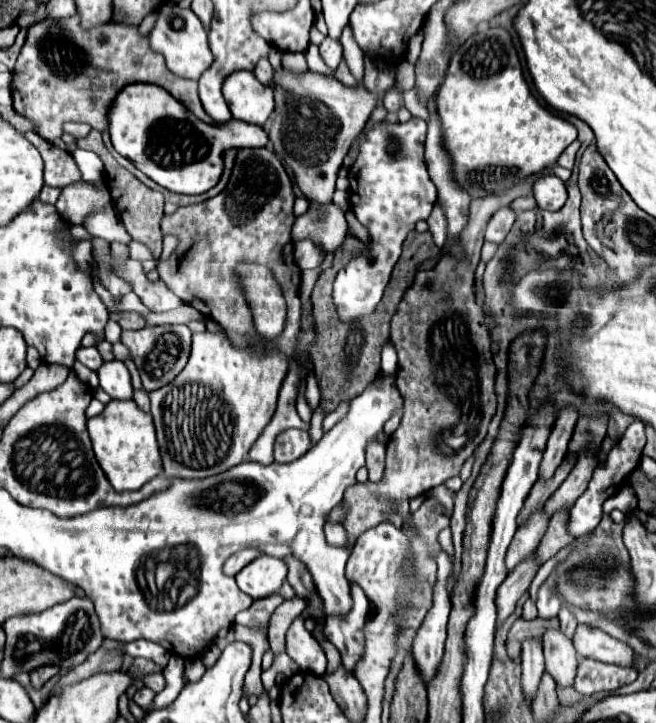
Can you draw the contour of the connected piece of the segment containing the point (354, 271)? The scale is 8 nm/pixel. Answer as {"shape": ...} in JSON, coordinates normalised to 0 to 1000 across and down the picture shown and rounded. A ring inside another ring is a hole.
{"shape":[[[625,163],[622,169],[582,166],[549,183],[549,213],[530,238],[534,285],[543,302],[561,315],[567,335],[564,351],[543,354],[515,376],[506,415],[521,445],[540,445],[567,434],[582,415],[582,404],[595,387],[595,376],[610,357],[613,337],[637,304],[649,304],[665,279],[665,260],[652,246],[646,227],[649,169]]]}

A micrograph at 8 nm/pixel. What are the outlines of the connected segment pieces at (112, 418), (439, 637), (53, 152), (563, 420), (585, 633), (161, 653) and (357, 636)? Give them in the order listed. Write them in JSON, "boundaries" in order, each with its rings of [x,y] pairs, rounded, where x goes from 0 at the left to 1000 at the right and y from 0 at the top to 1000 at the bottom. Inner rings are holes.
{"boundaries":[[[[171,553],[152,575],[134,581],[134,598],[140,606],[146,636],[159,647],[159,656],[174,678],[213,678],[226,664],[247,653],[232,575],[220,573],[204,553]]],[[[671,763],[665,769],[668,777],[668,802],[662,808],[662,833],[652,844],[640,871],[631,880],[631,913],[646,935],[646,941],[655,941],[665,932],[668,918],[674,916],[677,905],[677,885],[680,885],[680,863],[686,849],[686,824],[680,816],[683,797],[689,791],[689,775],[680,763]]],[[[43,183],[40,191],[58,205],[58,210],[67,219],[67,254],[70,257],[98,260],[98,257],[113,254],[113,252],[119,252],[125,246],[107,210],[91,207],[88,202],[76,199],[73,194],[61,191],[52,183]]],[[[863,564],[851,573],[845,592],[838,598],[838,606],[835,606],[835,617],[832,617],[826,642],[823,642],[826,661],[838,661],[845,656],[845,650],[854,645],[857,633],[863,631],[866,611],[872,606],[872,595],[875,595],[878,581],[881,581],[881,570],[875,570],[875,564]]],[[[884,863],[875,877],[875,896],[890,910],[905,910],[912,916],[939,918],[951,924],[966,924],[966,899],[957,891],[948,891],[945,885],[936,885],[930,877],[899,869],[893,863]]],[[[207,885],[207,888],[195,888],[189,891],[189,899],[198,905],[198,907],[216,907],[216,910],[229,910],[235,913],[241,921],[253,921],[256,918],[256,910],[259,910],[259,902],[253,902],[247,893],[235,891],[235,888],[226,888],[226,885]]],[[[537,808],[537,844],[521,852],[500,852],[494,863],[494,880],[518,899],[521,921],[527,929],[540,929],[540,918],[552,913],[555,896],[555,863],[558,863],[558,841],[564,833],[558,830],[555,816],[546,808]]]]}

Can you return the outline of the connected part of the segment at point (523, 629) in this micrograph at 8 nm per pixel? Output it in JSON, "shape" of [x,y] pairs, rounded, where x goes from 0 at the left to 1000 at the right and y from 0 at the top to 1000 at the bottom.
{"shape":[[[787,858],[784,860],[784,866],[777,869],[777,874],[774,874],[774,888],[771,888],[771,893],[774,893],[774,905],[784,910],[784,907],[790,907],[793,905],[793,896],[796,896],[796,885],[802,885],[802,882],[808,882],[808,880],[814,880],[814,877],[823,877],[826,871],[820,869],[820,860],[814,858],[814,860],[802,860],[802,858]]]}

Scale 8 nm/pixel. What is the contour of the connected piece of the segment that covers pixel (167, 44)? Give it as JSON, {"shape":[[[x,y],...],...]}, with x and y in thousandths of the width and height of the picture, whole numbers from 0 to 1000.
{"shape":[[[247,8],[238,36],[229,44],[229,64],[232,69],[244,72],[253,83],[253,91],[262,102],[284,108],[284,111],[302,111],[314,94],[326,86],[326,75],[317,66],[317,47],[302,28],[302,22],[293,14],[277,14],[271,8]]]}

